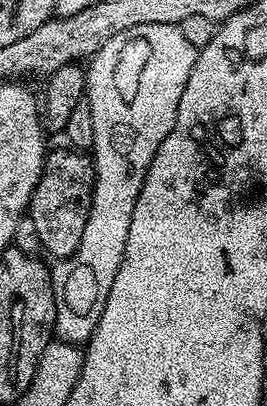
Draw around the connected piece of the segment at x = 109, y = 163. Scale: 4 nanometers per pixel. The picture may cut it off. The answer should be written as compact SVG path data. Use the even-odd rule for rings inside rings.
M178 24L171 25L135 25L135 29L127 29L122 35L111 37L107 45L103 45L92 55L87 63L87 98L91 105L91 125L95 133L95 141L91 148L91 158L93 161L93 200L91 209L87 217L87 225L83 229L83 237L79 241L77 251L67 259L56 260L52 264L53 272L53 292L55 293L55 309L57 310L57 326L55 335L58 339L63 339L67 343L84 345L88 343L90 337L95 333L95 325L99 325L99 317L103 313L103 305L107 305L107 293L111 293L111 284L115 282L115 273L119 273L119 265L123 261L123 249L127 249L127 229L131 229L131 213L135 213L135 201L143 189L143 181L147 177L147 169L159 149L163 145L163 137L171 133L175 125L175 117L179 109L179 101L183 97L183 89L187 89L187 77L191 77L191 69L197 60L198 48L192 47L184 39Z

